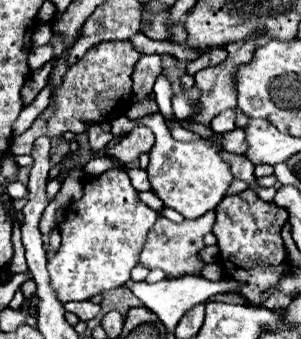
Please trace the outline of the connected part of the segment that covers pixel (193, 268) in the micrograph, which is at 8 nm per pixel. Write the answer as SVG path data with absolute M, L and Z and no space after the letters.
M212 210L208 214L196 218L196 220L184 220L182 224L174 224L168 218L160 218L156 222L156 226L148 232L148 240L142 248L140 262L146 264L148 268L160 268L174 278L188 276L188 274L200 276L198 272L202 270L204 262L198 258L198 252L204 248L202 238L204 238L204 234L208 234L212 230L214 220L216 220L216 216L214 216Z

